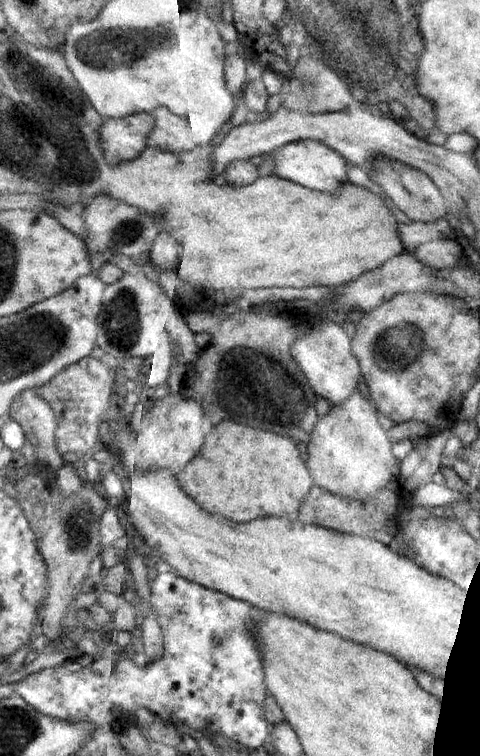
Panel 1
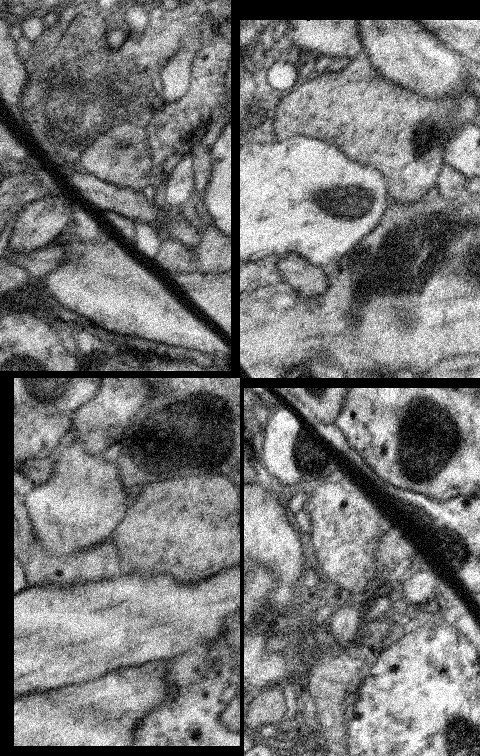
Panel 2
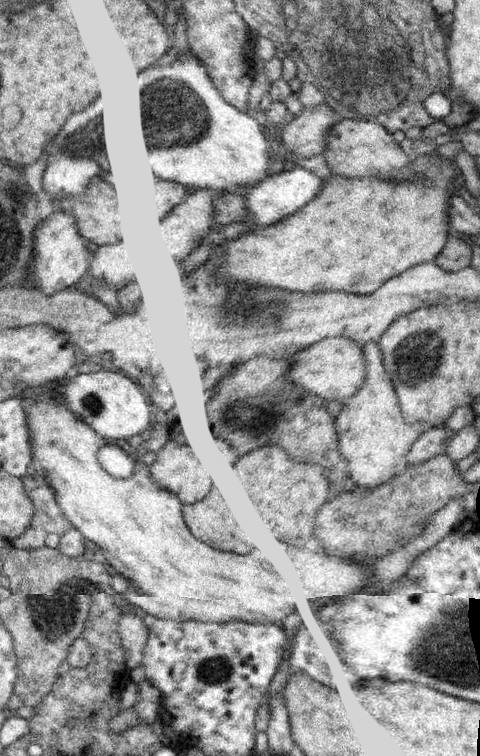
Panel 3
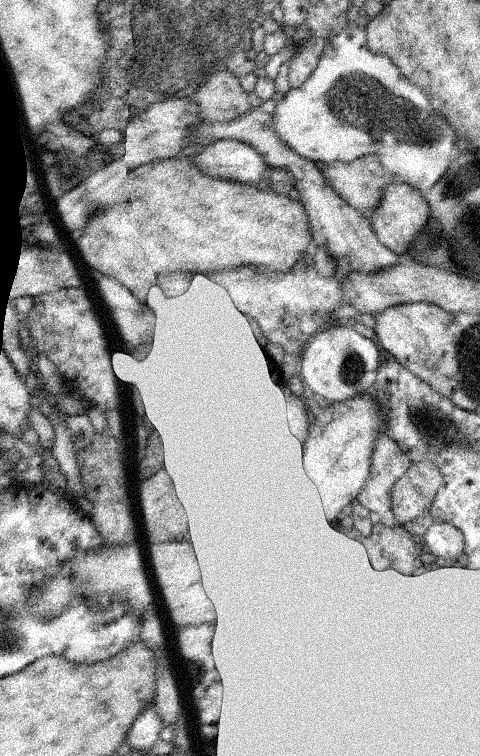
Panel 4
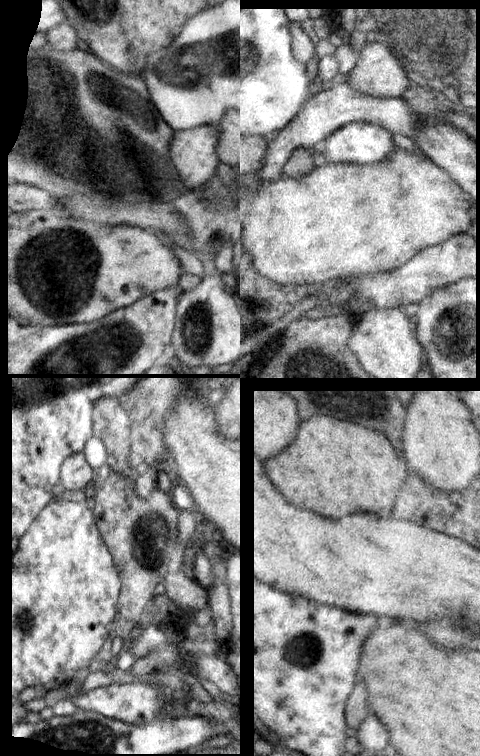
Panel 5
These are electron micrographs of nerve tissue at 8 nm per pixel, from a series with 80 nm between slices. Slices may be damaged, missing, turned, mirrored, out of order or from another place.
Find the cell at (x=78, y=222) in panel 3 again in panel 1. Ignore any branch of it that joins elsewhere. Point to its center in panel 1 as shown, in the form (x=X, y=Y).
(x=169, y=132)

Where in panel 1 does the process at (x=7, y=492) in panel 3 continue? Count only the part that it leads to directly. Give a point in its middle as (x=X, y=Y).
(x=34, y=418)

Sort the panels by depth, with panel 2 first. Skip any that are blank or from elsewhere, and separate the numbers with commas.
2, 1, 5, 4, 3

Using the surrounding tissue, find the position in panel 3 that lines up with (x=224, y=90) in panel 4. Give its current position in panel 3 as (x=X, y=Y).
(x=317, y=116)

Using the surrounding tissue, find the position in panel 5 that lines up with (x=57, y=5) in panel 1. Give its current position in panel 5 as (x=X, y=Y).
(x=134, y=25)

